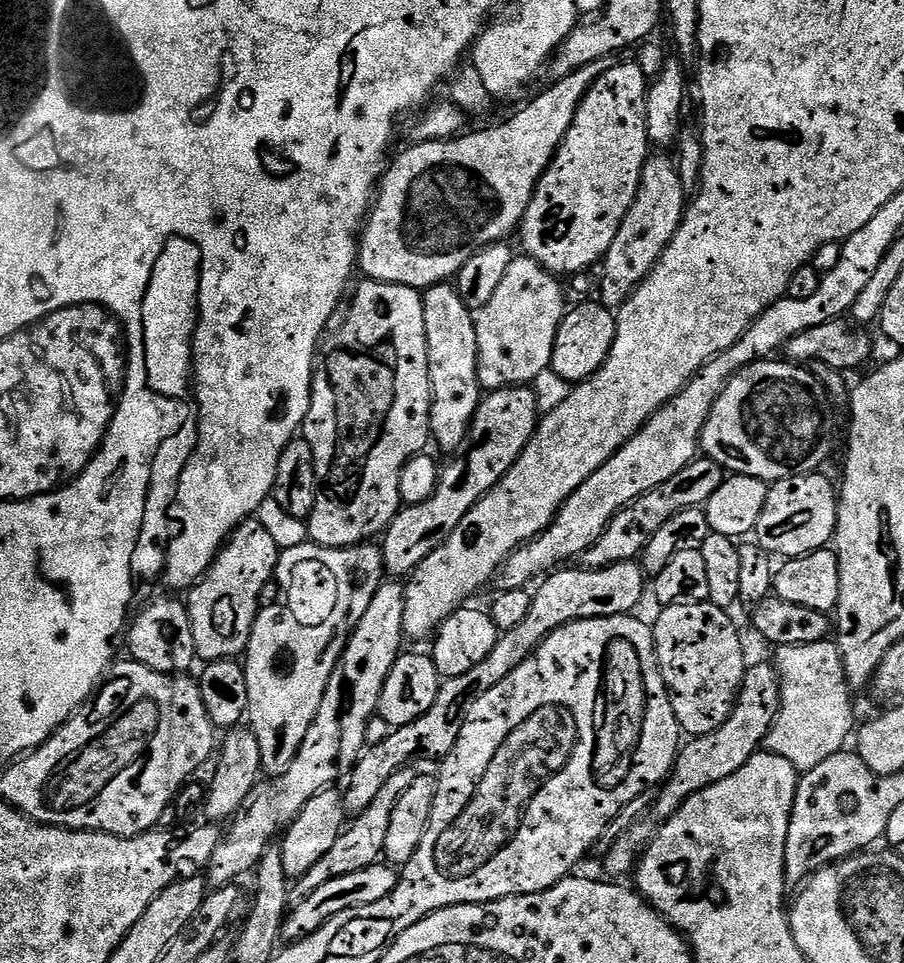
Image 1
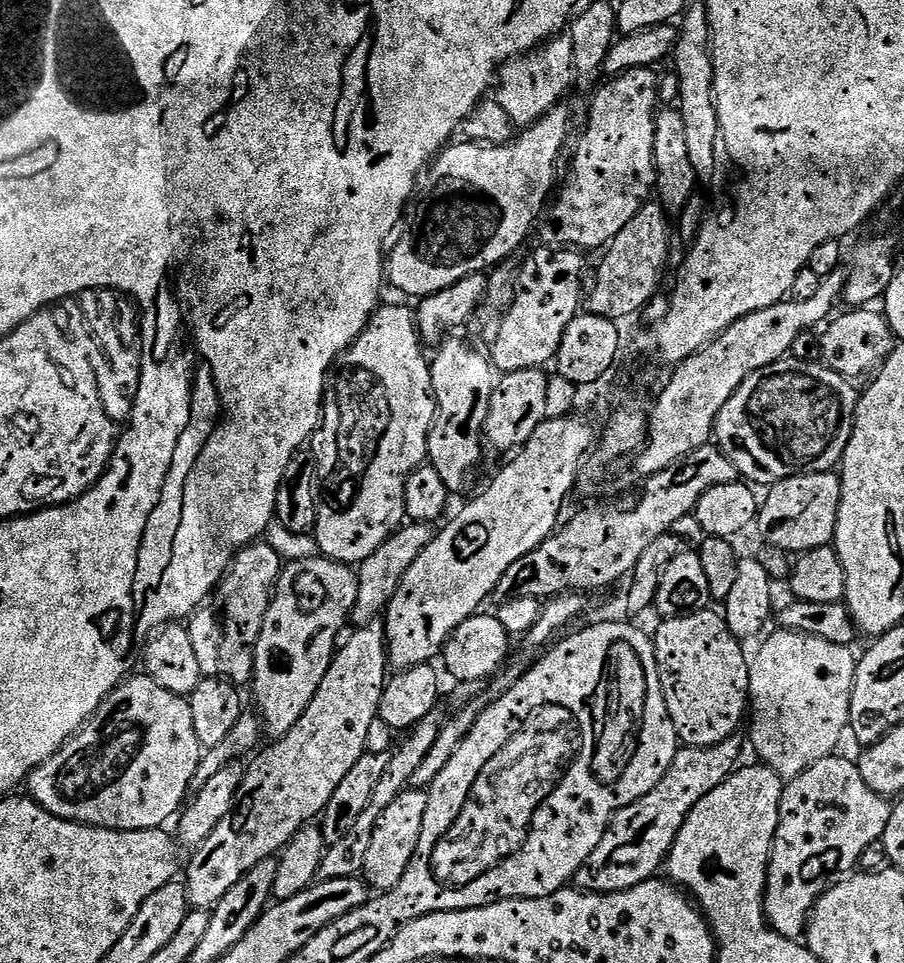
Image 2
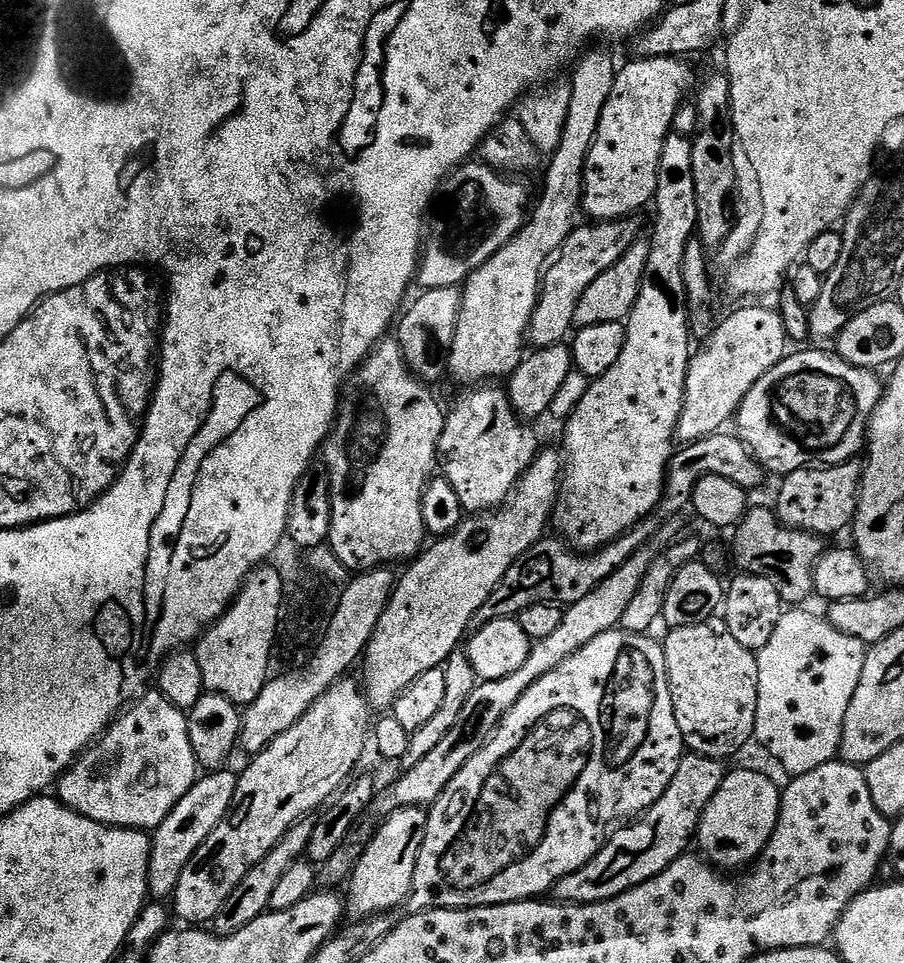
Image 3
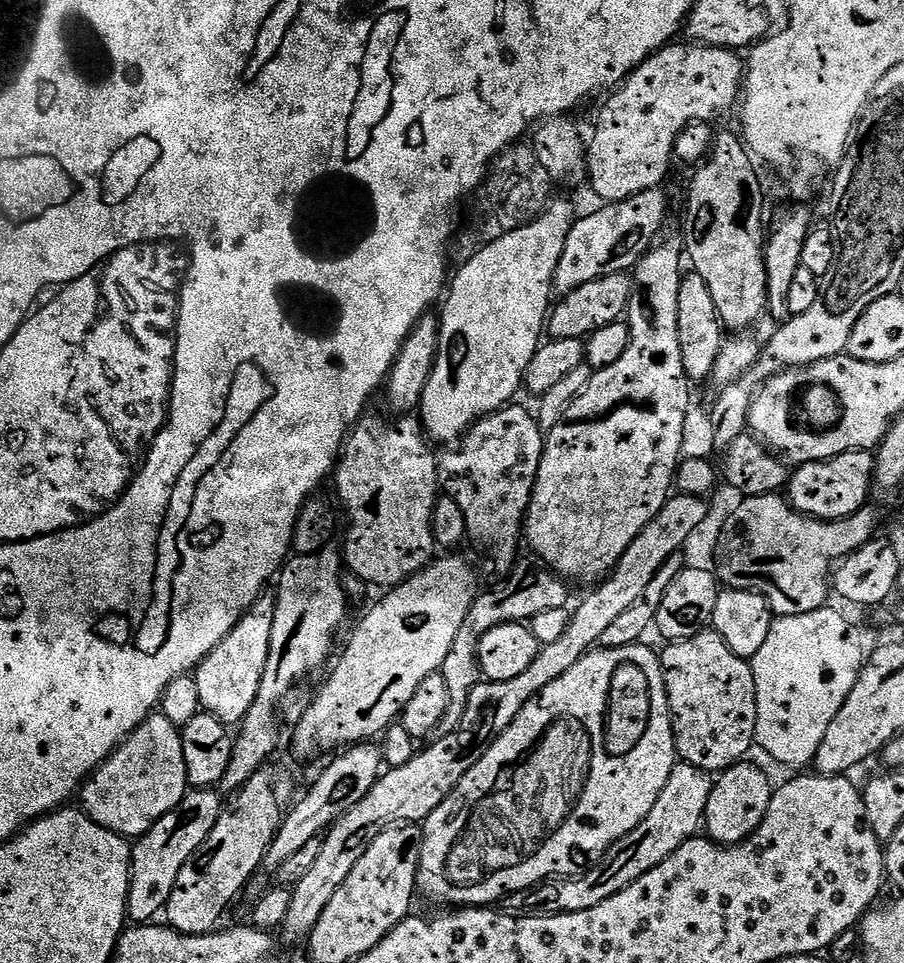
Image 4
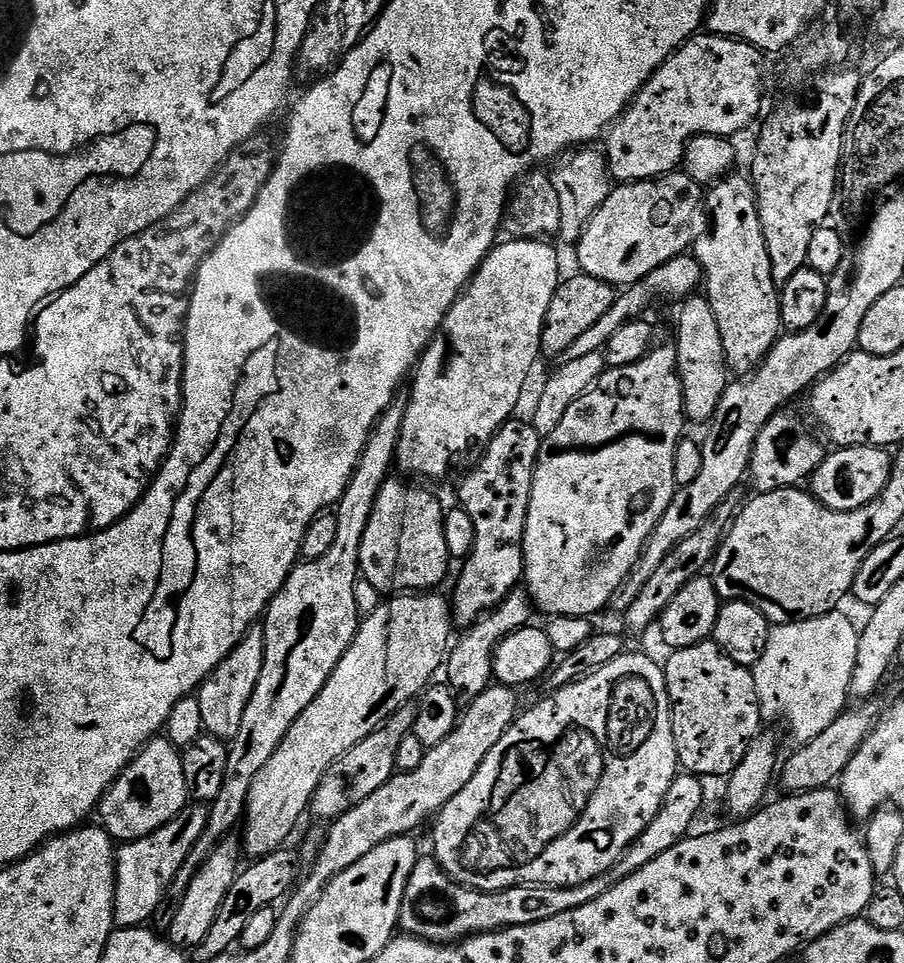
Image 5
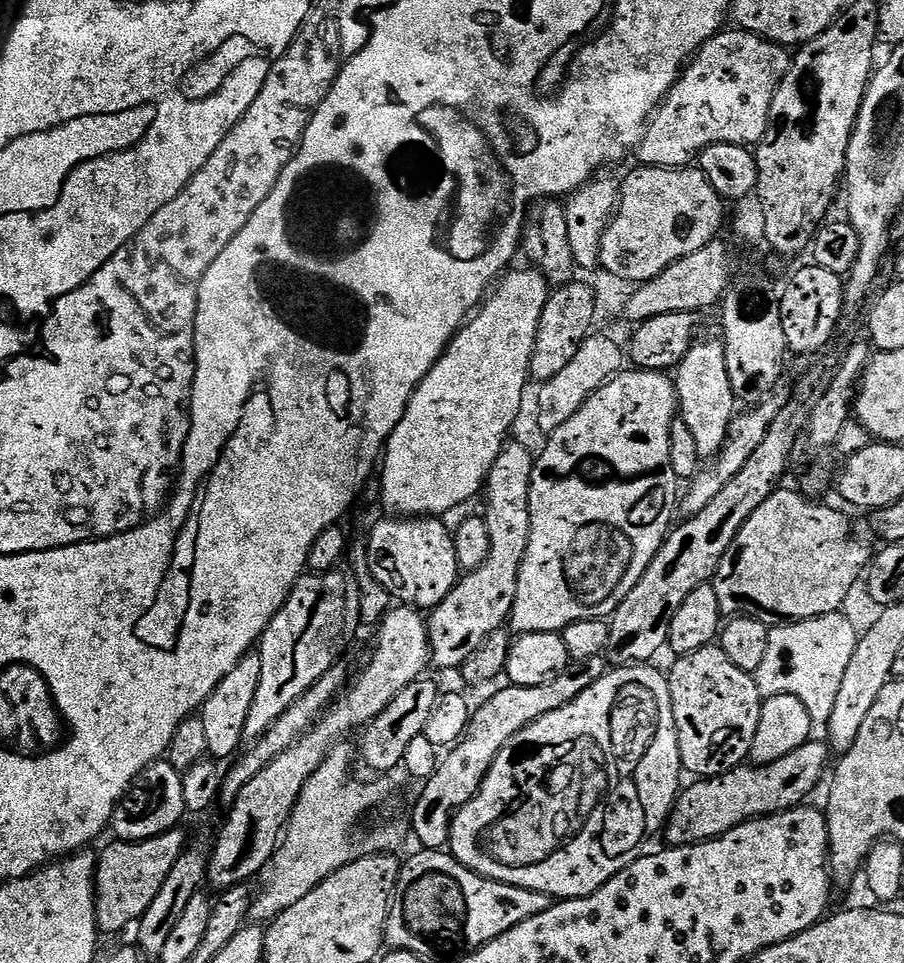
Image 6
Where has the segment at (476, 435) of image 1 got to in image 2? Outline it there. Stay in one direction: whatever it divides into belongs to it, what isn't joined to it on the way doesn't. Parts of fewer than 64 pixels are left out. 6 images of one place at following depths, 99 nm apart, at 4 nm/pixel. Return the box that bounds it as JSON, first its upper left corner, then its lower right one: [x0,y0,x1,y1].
[350,368,550,627]

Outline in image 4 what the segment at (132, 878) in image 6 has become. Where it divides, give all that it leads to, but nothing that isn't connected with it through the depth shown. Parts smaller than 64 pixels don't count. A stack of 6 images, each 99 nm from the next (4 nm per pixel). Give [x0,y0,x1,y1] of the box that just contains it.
[128,788,222,925]

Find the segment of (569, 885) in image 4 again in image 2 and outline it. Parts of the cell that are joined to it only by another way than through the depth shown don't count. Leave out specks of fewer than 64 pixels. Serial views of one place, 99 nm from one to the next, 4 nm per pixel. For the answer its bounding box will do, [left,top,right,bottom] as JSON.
[574,739,740,892]

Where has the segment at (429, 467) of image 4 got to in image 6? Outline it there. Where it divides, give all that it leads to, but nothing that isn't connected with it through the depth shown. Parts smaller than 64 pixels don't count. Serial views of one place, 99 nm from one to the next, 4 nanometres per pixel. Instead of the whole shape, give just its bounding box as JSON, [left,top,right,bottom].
[366,516,462,610]

